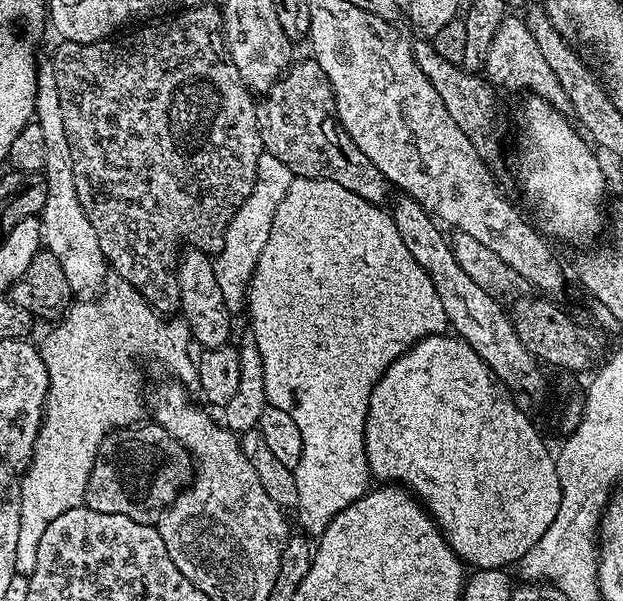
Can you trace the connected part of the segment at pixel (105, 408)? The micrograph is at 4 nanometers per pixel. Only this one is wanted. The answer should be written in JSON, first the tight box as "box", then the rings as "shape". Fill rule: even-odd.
{"box":[16,276,199,575],"shape":[[[122,276],[108,277],[103,293],[98,295],[94,300],[83,300],[78,304],[72,305],[71,309],[63,315],[62,319],[56,321],[50,327],[51,330],[47,334],[47,339],[41,342],[41,353],[45,362],[45,368],[49,374],[49,392],[47,393],[47,406],[43,410],[43,423],[39,429],[39,435],[35,441],[35,451],[31,454],[31,460],[26,467],[25,473],[22,475],[20,488],[21,492],[21,528],[18,529],[17,558],[16,570],[17,574],[31,575],[33,568],[37,568],[37,548],[41,545],[41,535],[45,533],[45,528],[49,528],[49,524],[53,524],[53,520],[57,520],[57,516],[61,516],[61,512],[69,512],[69,508],[77,508],[83,505],[83,497],[85,496],[85,488],[89,480],[89,472],[95,463],[95,457],[99,451],[101,440],[113,430],[122,430],[125,426],[133,426],[142,423],[145,418],[145,386],[143,390],[143,374],[139,371],[139,362],[160,362],[165,369],[168,370],[170,377],[177,380],[180,384],[188,388],[195,388],[199,385],[199,371],[197,369],[196,359],[191,358],[191,346],[193,347],[193,339],[186,322],[179,316],[164,316],[154,306],[147,303],[141,296],[141,292],[137,292],[137,288],[133,288],[133,284],[129,284]]]}

